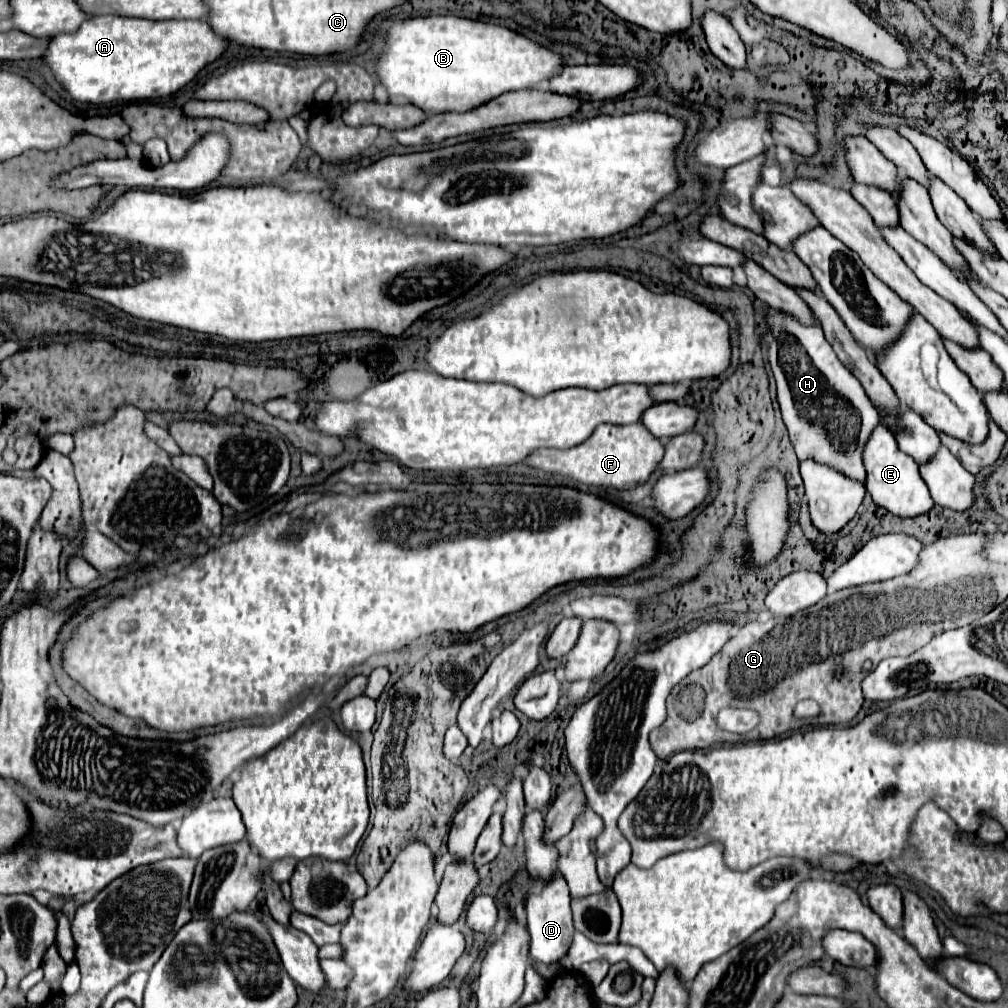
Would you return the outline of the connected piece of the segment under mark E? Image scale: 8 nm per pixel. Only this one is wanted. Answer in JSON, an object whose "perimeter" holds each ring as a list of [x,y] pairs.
{"perimeter":[[[877,427],[873,431],[869,443],[865,445],[865,469],[867,469],[867,491],[879,507],[885,507],[889,513],[897,517],[917,517],[929,513],[935,507],[935,501],[929,495],[927,483],[919,475],[919,465],[899,451],[893,433],[885,431],[885,427]]]}

